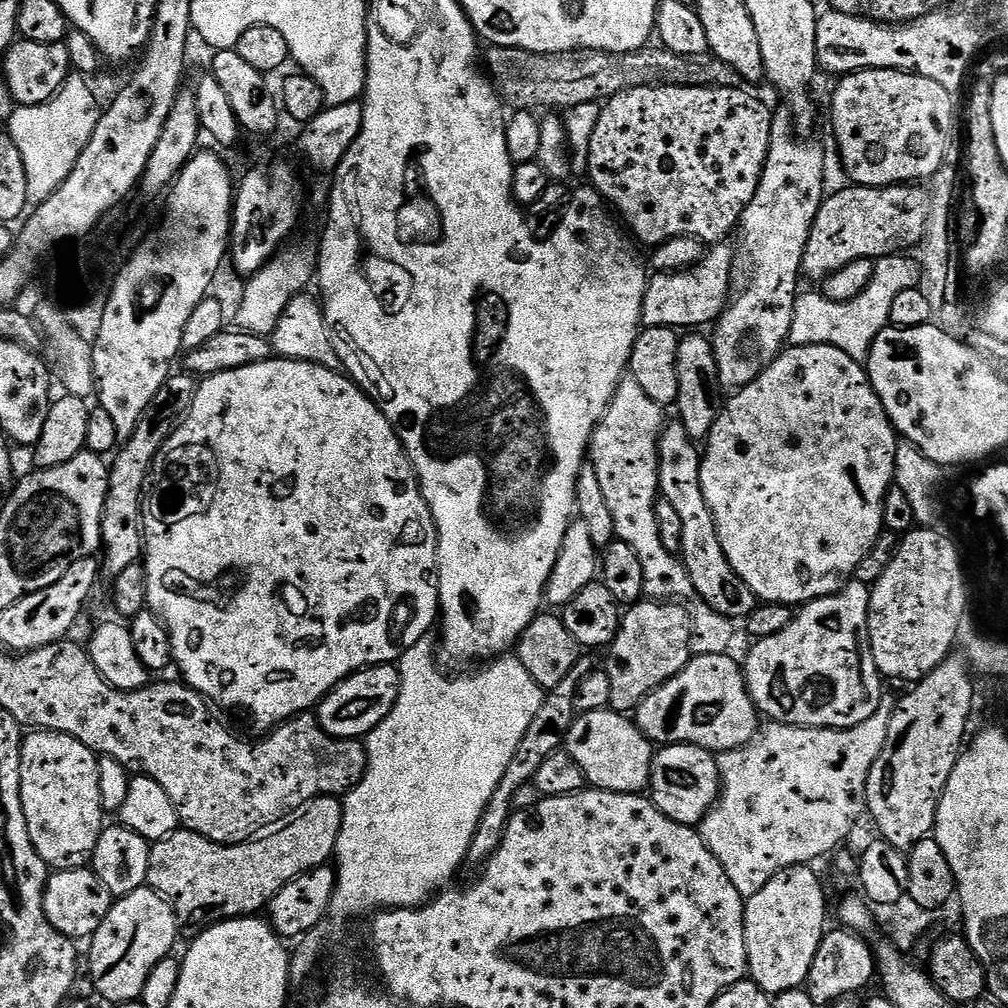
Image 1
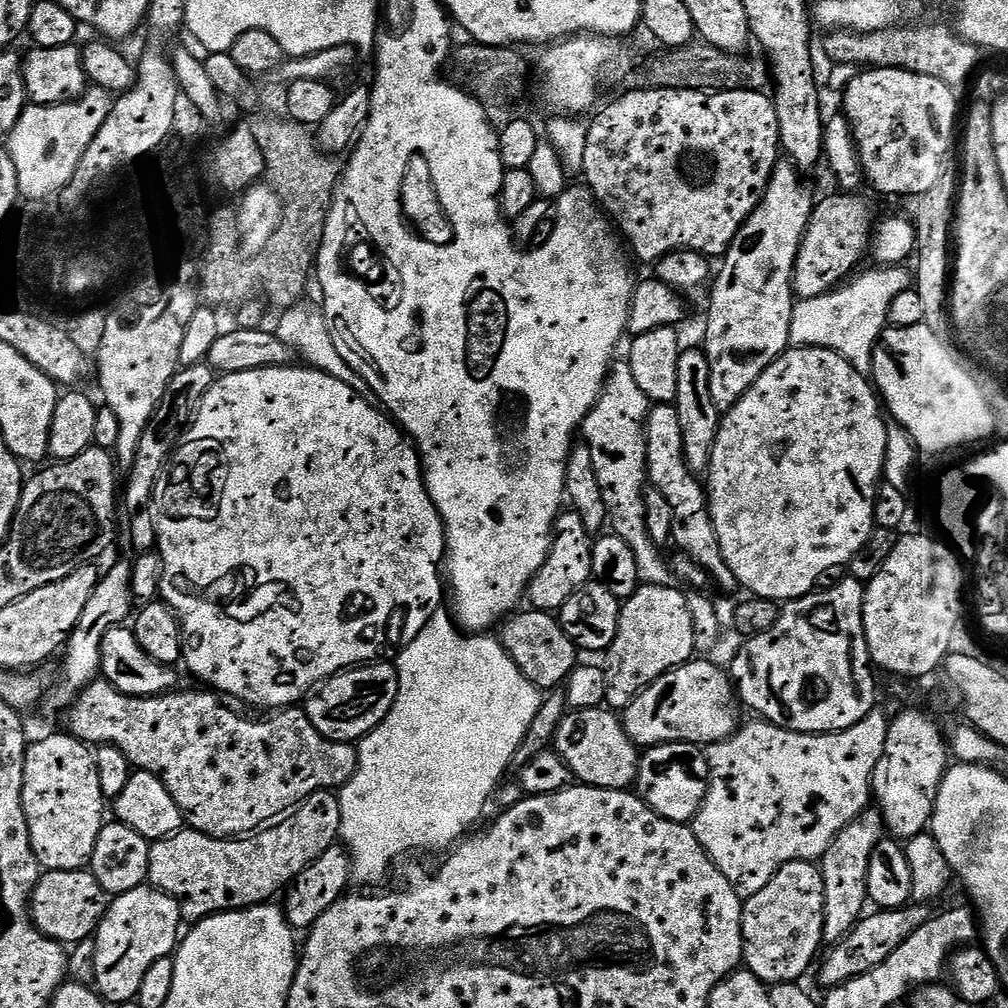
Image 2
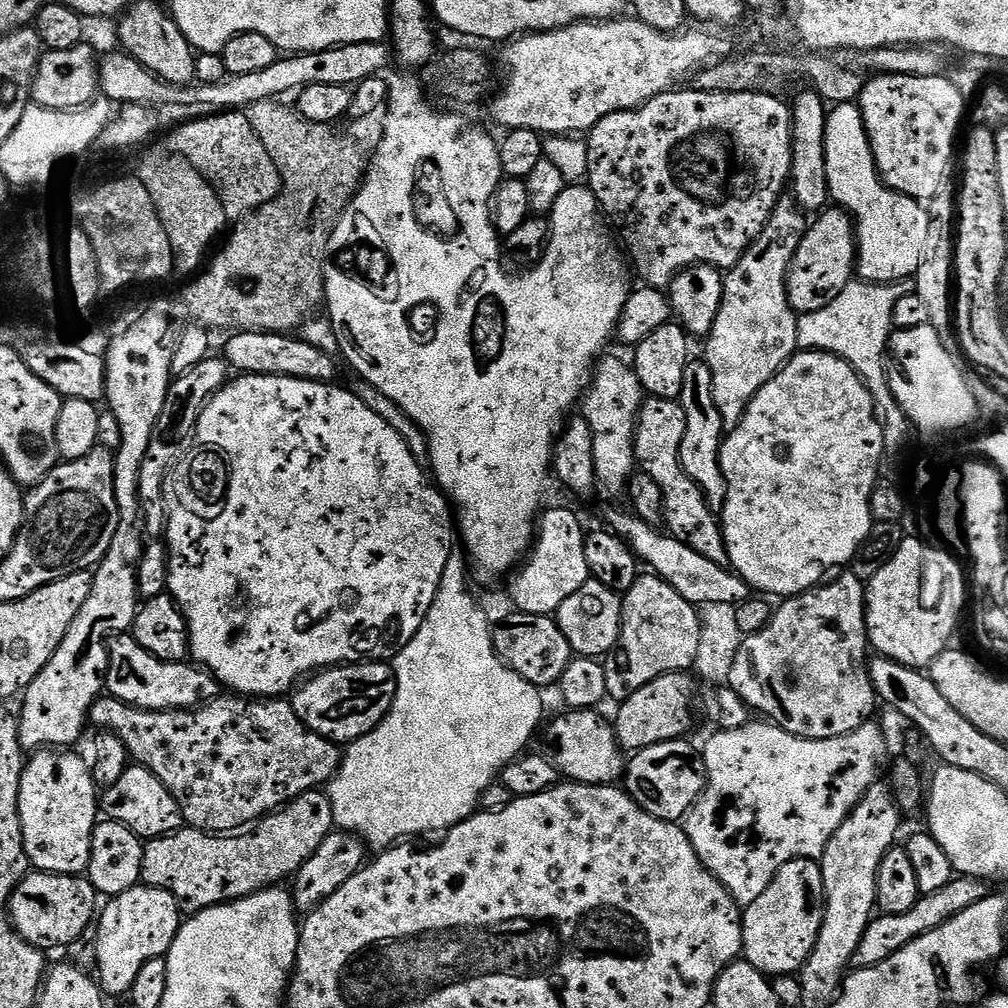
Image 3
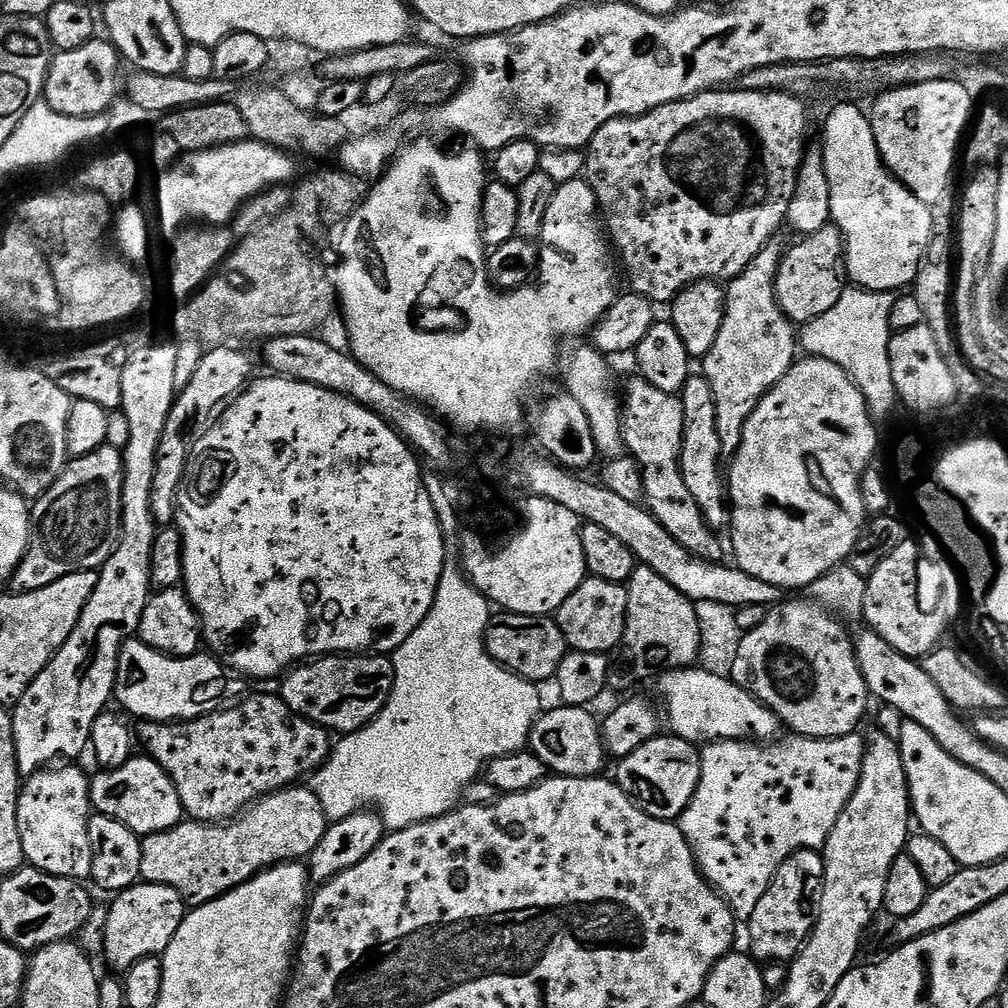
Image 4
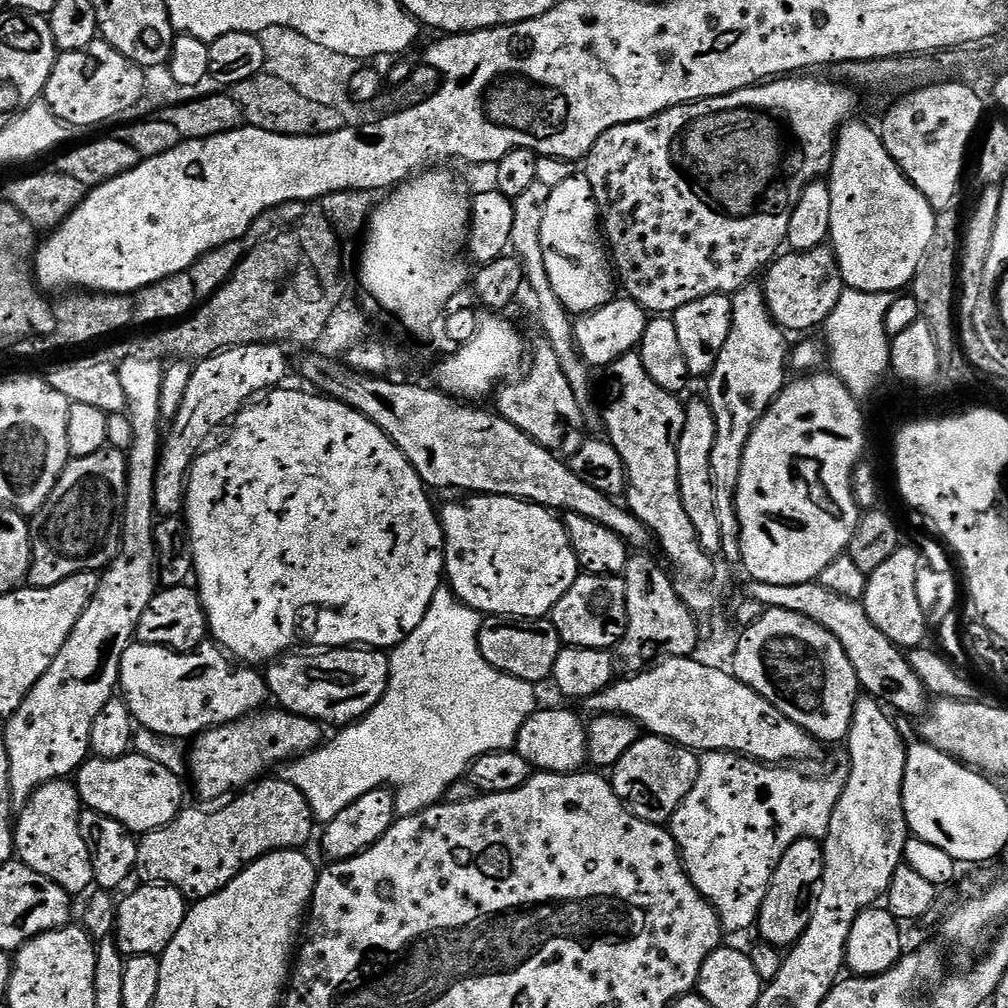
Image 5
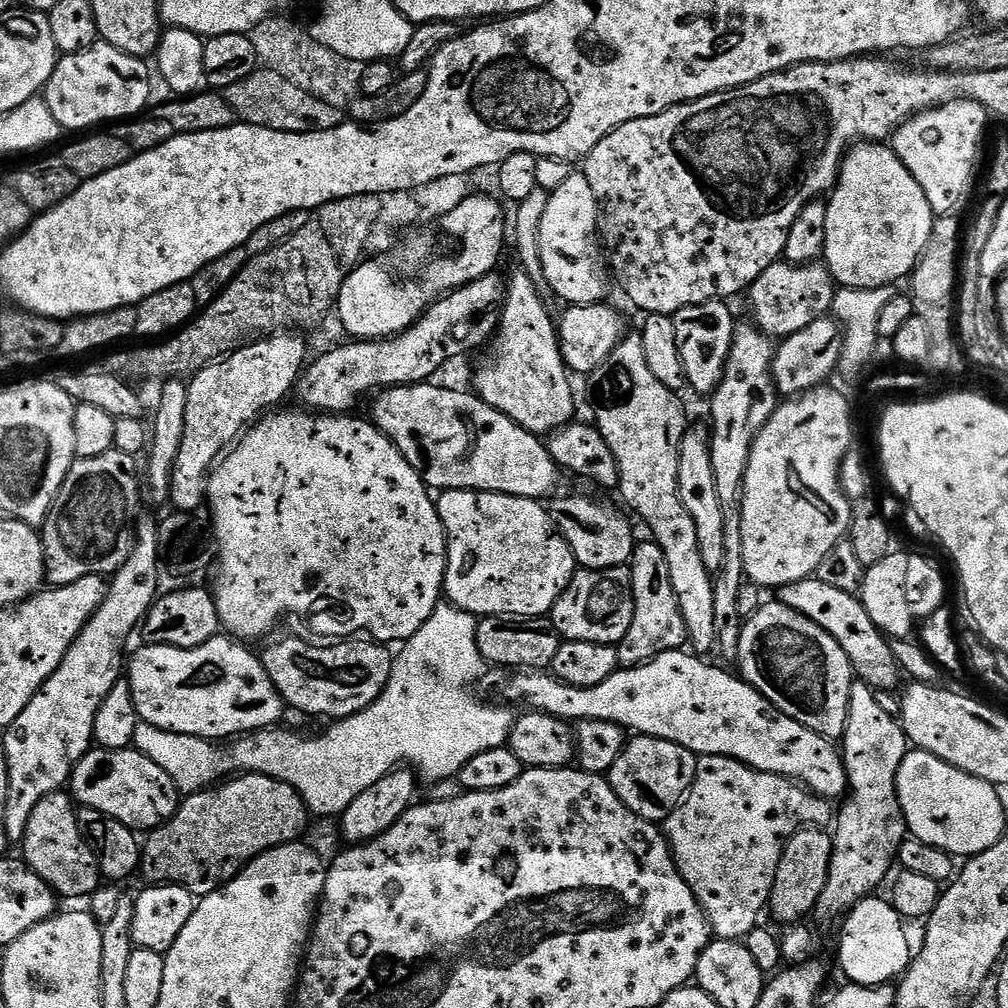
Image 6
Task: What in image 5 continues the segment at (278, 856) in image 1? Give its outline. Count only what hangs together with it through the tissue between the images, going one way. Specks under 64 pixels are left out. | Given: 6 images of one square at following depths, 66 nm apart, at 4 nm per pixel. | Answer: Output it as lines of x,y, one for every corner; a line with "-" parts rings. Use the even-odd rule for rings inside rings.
283,778
261,779
247,790
233,795
217,812
207,812
204,808
185,807
165,828
145,832
138,840
138,858
135,875
141,876
144,884
166,884
177,888
185,900
195,902
210,898
220,892
241,870
271,852
284,852
288,848
297,850
312,836
314,817
312,807
306,802
302,790

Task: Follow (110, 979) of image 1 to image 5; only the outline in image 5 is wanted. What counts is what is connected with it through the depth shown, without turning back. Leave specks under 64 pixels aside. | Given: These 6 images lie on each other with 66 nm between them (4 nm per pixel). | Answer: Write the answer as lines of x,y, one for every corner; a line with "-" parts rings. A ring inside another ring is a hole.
144,884
124,901
119,901
114,939
125,957
156,956
163,953
174,934
178,934
189,907
189,901
185,900
177,888
170,888
166,884

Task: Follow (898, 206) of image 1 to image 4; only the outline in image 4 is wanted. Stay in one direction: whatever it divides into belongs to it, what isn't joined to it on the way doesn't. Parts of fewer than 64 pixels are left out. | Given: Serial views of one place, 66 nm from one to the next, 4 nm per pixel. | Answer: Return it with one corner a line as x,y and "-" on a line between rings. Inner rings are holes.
830,222
822,226
822,230
797,241
789,252
787,249
781,255
780,269
776,275
776,297
788,319
797,326
803,326
826,314
826,310
834,307
834,302
844,292
844,240
836,225

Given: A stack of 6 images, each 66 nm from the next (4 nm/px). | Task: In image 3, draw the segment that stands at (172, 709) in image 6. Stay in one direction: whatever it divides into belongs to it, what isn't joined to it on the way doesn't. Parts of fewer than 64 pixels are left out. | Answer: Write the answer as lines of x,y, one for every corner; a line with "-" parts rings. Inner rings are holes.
117,634
108,642
107,695
126,702
131,708
167,712
169,708
195,708
217,699
217,681
211,672
192,662
167,664
154,654
142,650
131,634

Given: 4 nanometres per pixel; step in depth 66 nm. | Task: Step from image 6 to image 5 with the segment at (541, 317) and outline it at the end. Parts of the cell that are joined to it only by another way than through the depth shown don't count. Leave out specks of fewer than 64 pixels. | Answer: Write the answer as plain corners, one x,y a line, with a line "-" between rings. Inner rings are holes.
544,338
538,339
536,349
531,349
532,365
528,373
517,384
508,382
499,389
495,397
499,415
505,416
518,430
522,430
534,442
543,448
563,454
571,458
584,444
584,412
582,401
570,390
570,382
566,382
566,374
562,374
562,362
558,362
558,354
554,354
552,345

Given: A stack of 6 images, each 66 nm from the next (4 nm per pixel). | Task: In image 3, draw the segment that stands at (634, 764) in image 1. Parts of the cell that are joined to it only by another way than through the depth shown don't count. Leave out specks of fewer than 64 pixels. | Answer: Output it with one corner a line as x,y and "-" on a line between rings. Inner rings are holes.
568,710
565,716
560,716
548,729
545,727
544,748
542,755
560,771
561,777
578,784
607,784
615,785
623,777
626,767
626,753
616,740
613,725
608,724
596,710

